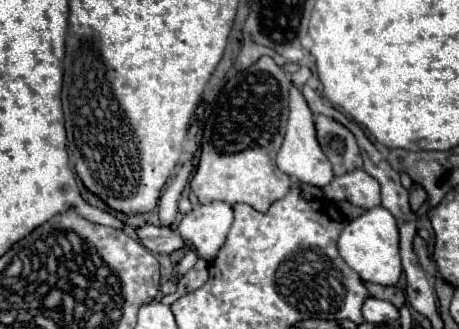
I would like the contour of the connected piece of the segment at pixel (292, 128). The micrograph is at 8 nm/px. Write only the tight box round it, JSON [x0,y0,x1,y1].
[277,87,335,189]

